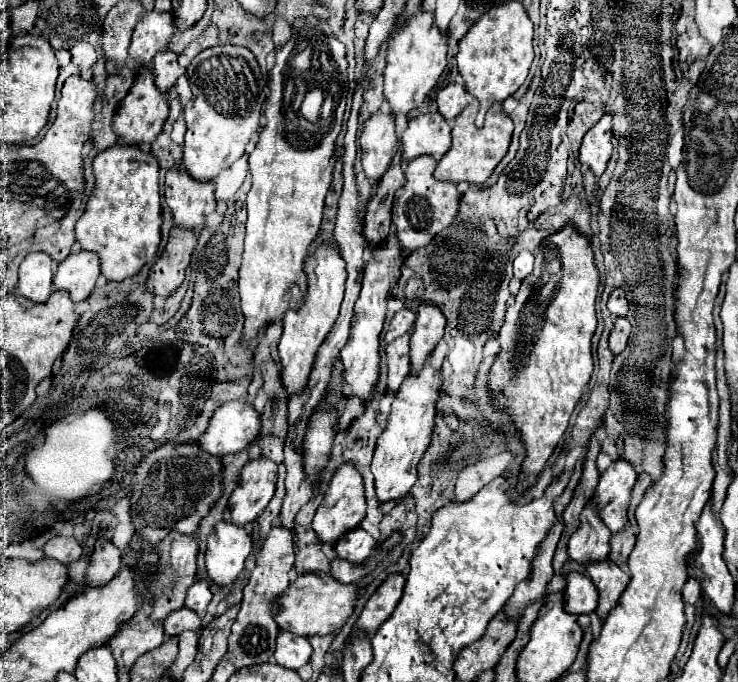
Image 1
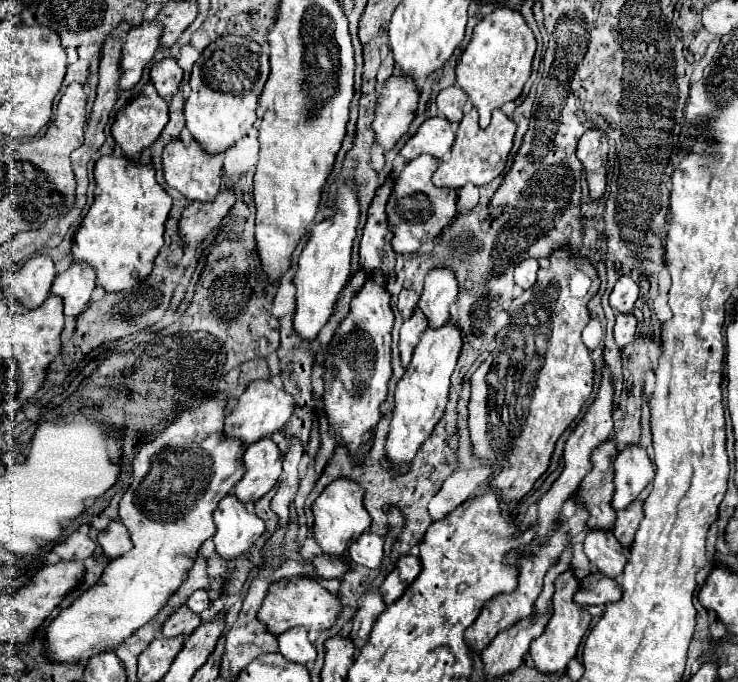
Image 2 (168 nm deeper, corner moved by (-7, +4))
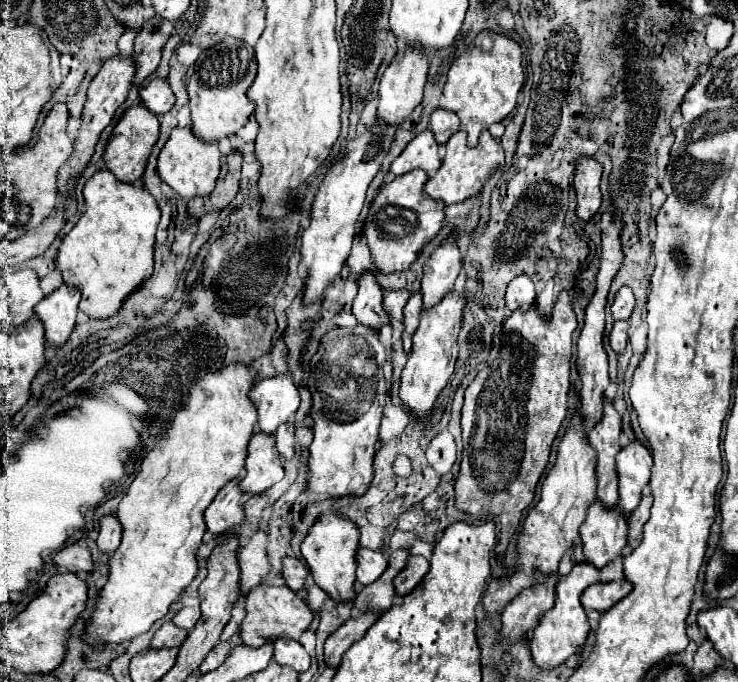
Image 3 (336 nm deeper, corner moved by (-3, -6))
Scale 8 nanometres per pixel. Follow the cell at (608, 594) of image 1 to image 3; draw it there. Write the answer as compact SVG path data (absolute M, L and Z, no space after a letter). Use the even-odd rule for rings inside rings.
M598 499L590 503L586 519L580 525L584 555L590 563L602 569L606 563L620 557L620 551L626 545L626 535L626 515L618 505L608 507Z

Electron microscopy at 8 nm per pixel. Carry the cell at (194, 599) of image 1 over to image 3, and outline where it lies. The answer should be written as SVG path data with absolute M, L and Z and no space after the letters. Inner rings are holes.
M182 607L182 609L174 615L172 623L174 623L176 627L180 627L180 629L190 631L190 629L196 625L198 619L200 619L200 607Z

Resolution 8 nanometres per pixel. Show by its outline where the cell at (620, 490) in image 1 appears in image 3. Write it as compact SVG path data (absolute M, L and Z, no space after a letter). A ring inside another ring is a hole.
M630 441L616 457L618 465L618 479L620 479L620 501L618 505L630 515L642 495L642 487L650 479L652 455L640 441Z

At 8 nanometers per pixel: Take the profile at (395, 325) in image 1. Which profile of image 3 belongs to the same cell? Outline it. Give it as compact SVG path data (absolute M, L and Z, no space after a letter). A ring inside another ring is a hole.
M406 289L386 291L384 293L384 311L394 319L402 319L402 309L404 309L408 297L410 297L410 291L406 291Z

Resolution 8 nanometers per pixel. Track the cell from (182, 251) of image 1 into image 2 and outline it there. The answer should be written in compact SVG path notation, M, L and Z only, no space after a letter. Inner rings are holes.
M224 189L210 205L190 203L184 209L178 223L178 231L184 237L184 249L196 247L198 243L202 243L206 235L210 235L220 225L220 221L230 211L234 201L236 201L234 193L230 189Z

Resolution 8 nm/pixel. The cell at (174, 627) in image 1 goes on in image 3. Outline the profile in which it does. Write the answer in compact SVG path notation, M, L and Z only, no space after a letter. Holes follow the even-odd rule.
M164 623L152 637L150 649L162 649L162 647L180 647L182 639L186 639L188 631L182 631L180 627L174 627L174 623Z

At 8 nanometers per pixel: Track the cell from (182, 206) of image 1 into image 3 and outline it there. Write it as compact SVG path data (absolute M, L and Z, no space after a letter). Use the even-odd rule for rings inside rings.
M174 127L170 139L158 155L158 175L166 181L178 195L192 199L196 195L210 195L220 171L220 149L216 141L202 141L192 133L192 127Z

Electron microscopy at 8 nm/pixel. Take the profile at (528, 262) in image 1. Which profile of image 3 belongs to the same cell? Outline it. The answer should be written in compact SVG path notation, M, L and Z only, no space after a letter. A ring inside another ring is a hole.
M518 275L510 281L508 291L506 291L506 307L510 311L526 311L530 303L534 303L536 293L534 293L534 283L528 275Z

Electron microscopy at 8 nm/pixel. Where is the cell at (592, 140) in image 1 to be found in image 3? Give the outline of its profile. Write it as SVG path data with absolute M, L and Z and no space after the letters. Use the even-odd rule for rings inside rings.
M592 157L578 159L578 169L574 175L576 189L576 215L582 221L590 221L600 209L600 175L602 165Z

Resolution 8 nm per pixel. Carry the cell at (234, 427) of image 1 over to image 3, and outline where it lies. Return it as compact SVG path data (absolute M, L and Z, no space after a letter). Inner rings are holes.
M290 373L262 379L252 387L250 399L258 409L256 429L264 433L276 433L278 425L290 421L300 405L298 387Z

